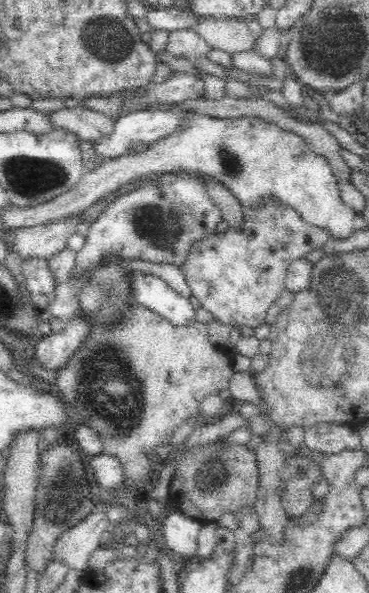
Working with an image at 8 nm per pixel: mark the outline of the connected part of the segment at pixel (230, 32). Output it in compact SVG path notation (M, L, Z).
M207 17L191 27L211 49L236 55L252 47L252 34L246 22L234 18Z

